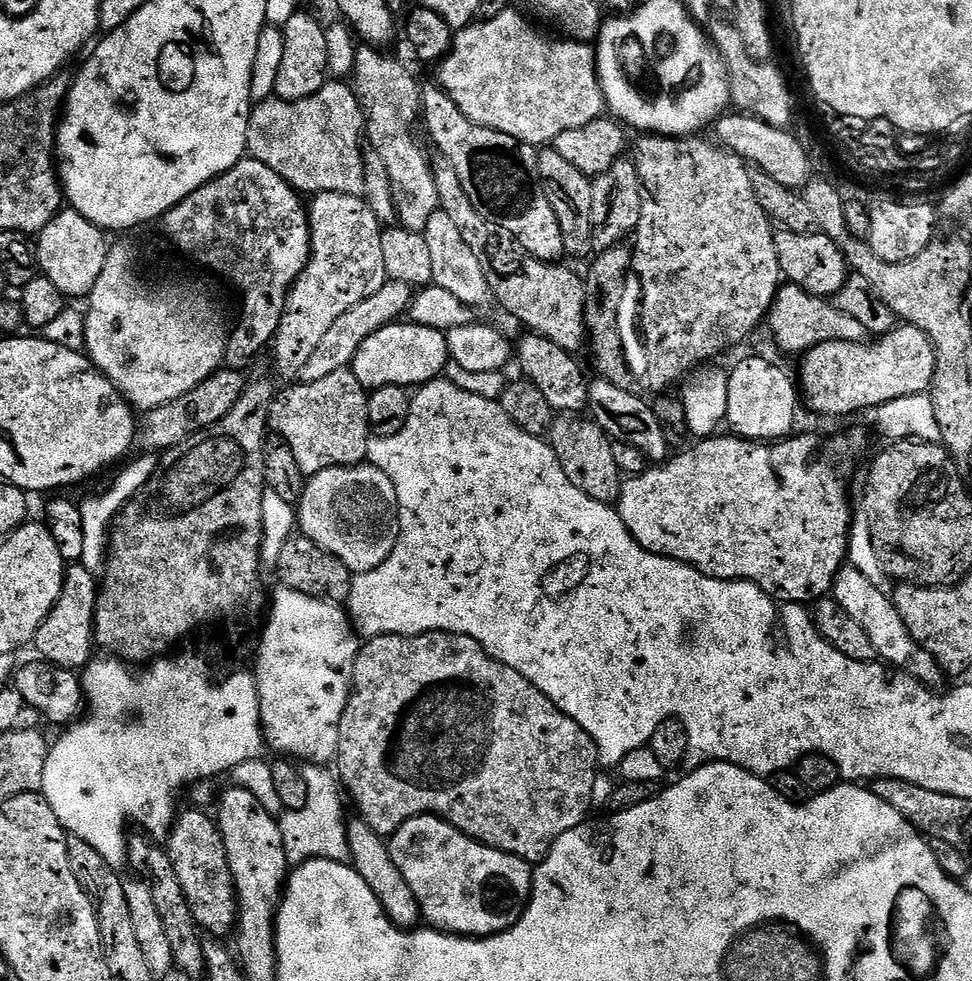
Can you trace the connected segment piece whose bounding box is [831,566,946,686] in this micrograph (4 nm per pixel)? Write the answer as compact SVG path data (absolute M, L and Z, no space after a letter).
M845 566L836 575L836 583L832 586L831 595L836 603L842 606L842 610L846 610L850 618L854 618L854 622L858 622L858 626L862 626L862 630L870 634L870 640L876 647L877 657L885 665L897 670L906 669L908 675L913 676L921 684L929 686L937 686L936 684L946 679L942 665L912 639L906 622L902 622L902 614L898 614L895 599L889 593L887 596L870 577L863 576L856 568Z

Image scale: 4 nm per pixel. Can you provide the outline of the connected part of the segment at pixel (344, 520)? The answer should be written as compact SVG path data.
M367 462L354 468L322 470L309 476L298 505L298 528L306 539L312 539L322 550L341 559L353 574L374 570L390 558L396 541L400 539L400 507L394 482L390 482L382 470Z

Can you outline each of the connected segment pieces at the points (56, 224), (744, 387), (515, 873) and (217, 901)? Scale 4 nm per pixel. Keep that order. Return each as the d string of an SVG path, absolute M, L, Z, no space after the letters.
M62 210L38 233L34 247L39 271L47 280L54 282L54 286L58 286L65 298L86 298L94 290L94 282L98 282L102 266L106 266L110 240L104 229L82 218L82 214Z
M758 356L742 359L729 371L725 423L740 439L775 442L793 433L800 396L795 381L774 363Z
M438 816L410 818L410 822L403 824L391 836L387 845L394 858L394 866L398 866L402 878L406 878L414 898L418 898L423 923L435 931L465 938L497 936L518 923L532 897L533 865L514 854L479 844Z
M196 808L189 812L181 811L166 837L166 851L196 923L205 933L208 931L209 937L224 938L236 926L236 887L219 823L209 813L208 816Z

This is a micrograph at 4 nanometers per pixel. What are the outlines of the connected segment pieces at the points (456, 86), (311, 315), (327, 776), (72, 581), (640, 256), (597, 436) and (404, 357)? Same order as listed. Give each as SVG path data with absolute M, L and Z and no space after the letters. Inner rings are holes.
M507 10L492 19L481 19L459 29L453 35L451 50L438 65L438 84L460 109L500 108L498 127L502 134L510 134L533 146L548 146L562 130L578 130L578 126L601 119L606 105L596 74L595 47L579 40L543 36L527 22L519 11Z
M317 192L307 205L312 253L302 274L292 283L284 303L284 313L276 331L276 368L288 379L299 377L302 366L322 342L326 330L358 302L378 294L388 280L382 262L382 226L374 218L368 201L358 196Z
M305 763L300 773L302 778L306 778L306 806L302 806L302 810L284 812L279 817L289 865L305 864L311 860L333 860L343 864L350 857L350 842L349 821L344 820L346 796L339 775L331 767L310 763Z
M76 562L69 565L65 569L63 590L58 598L58 602L54 606L54 610L50 610L50 614L46 618L46 622L42 622L42 626L38 630L34 641L34 648L40 651L39 659L49 664L57 664L59 668L70 668L73 670L83 670L94 658L94 633L96 631L96 597L99 595L100 588L96 586L95 573L92 573Z
M644 134L639 137L636 144L636 156L634 163L636 173L640 179L640 197L642 198L642 214L634 233L634 251L632 253L632 266L638 278L641 280L641 294L644 298L656 296L652 305L643 309L639 317L640 327L643 333L643 341L646 354L652 352L652 380L647 387L652 390L668 390L671 384L679 385L689 374L701 367L711 356L719 354L723 348L732 348L740 344L756 327L765 323L768 311L776 300L776 294L782 287L782 277L778 266L778 254L776 253L776 238L773 225L768 215L758 206L758 198L754 198L754 186L752 185L752 172L749 165L740 156L734 155L727 148L720 147L711 139L699 140L699 135L690 136L657 136Z
M560 414L553 419L546 433L546 439L552 445L554 454L566 470L566 478L590 498L609 506L615 505L620 498L622 474L614 463L613 441L604 433L595 420L580 414Z
M399 320L370 334L355 352L350 367L365 391L373 392L388 385L423 387L437 379L447 369L449 362L448 337L445 333L434 327Z

